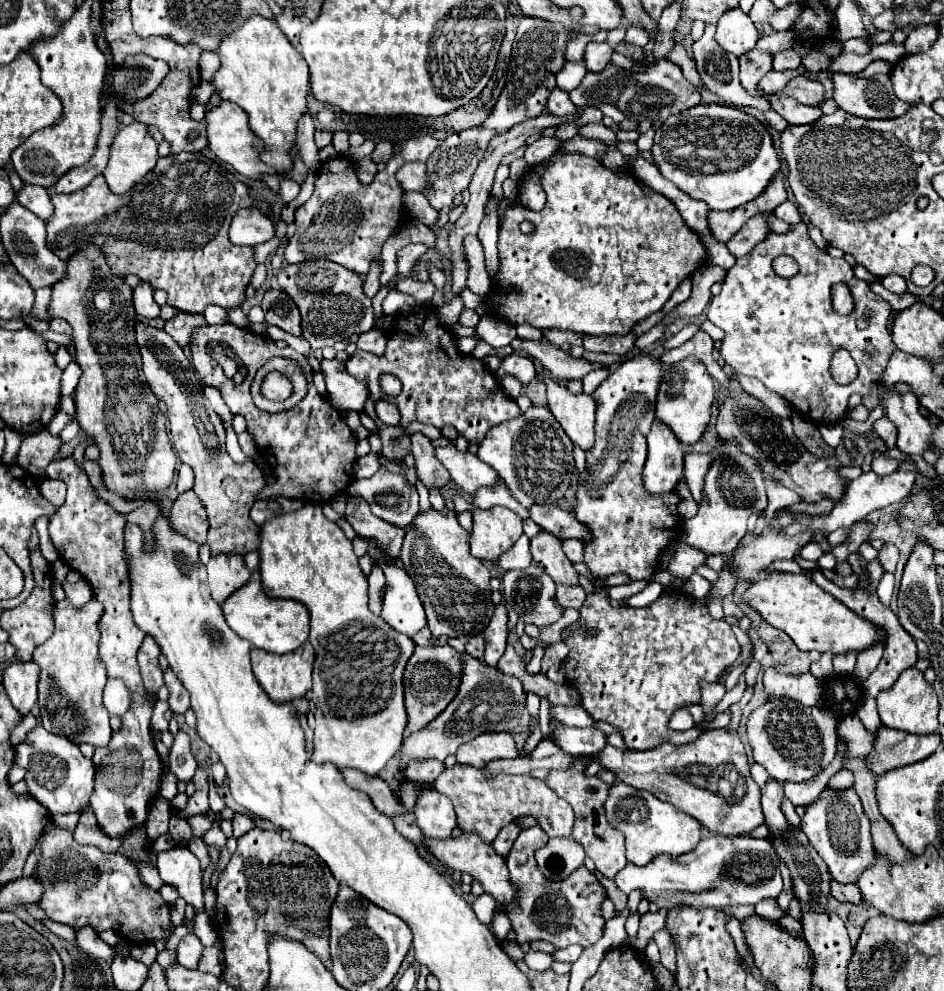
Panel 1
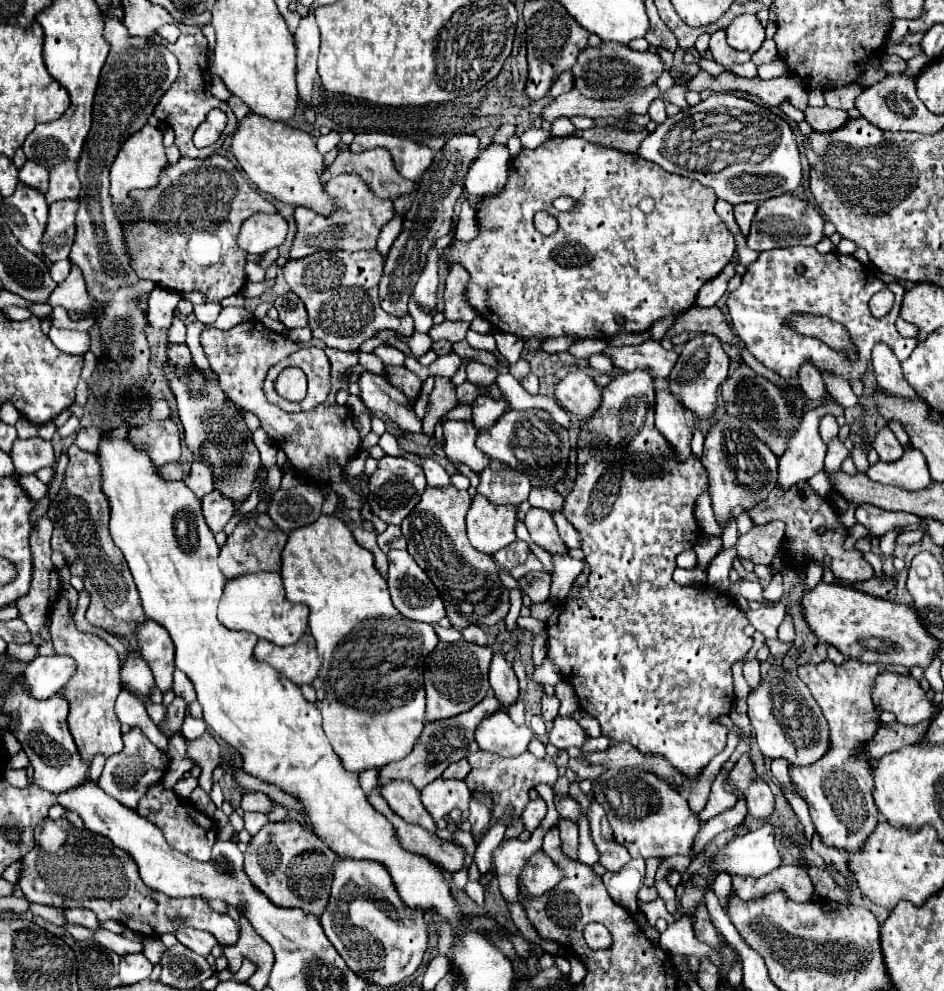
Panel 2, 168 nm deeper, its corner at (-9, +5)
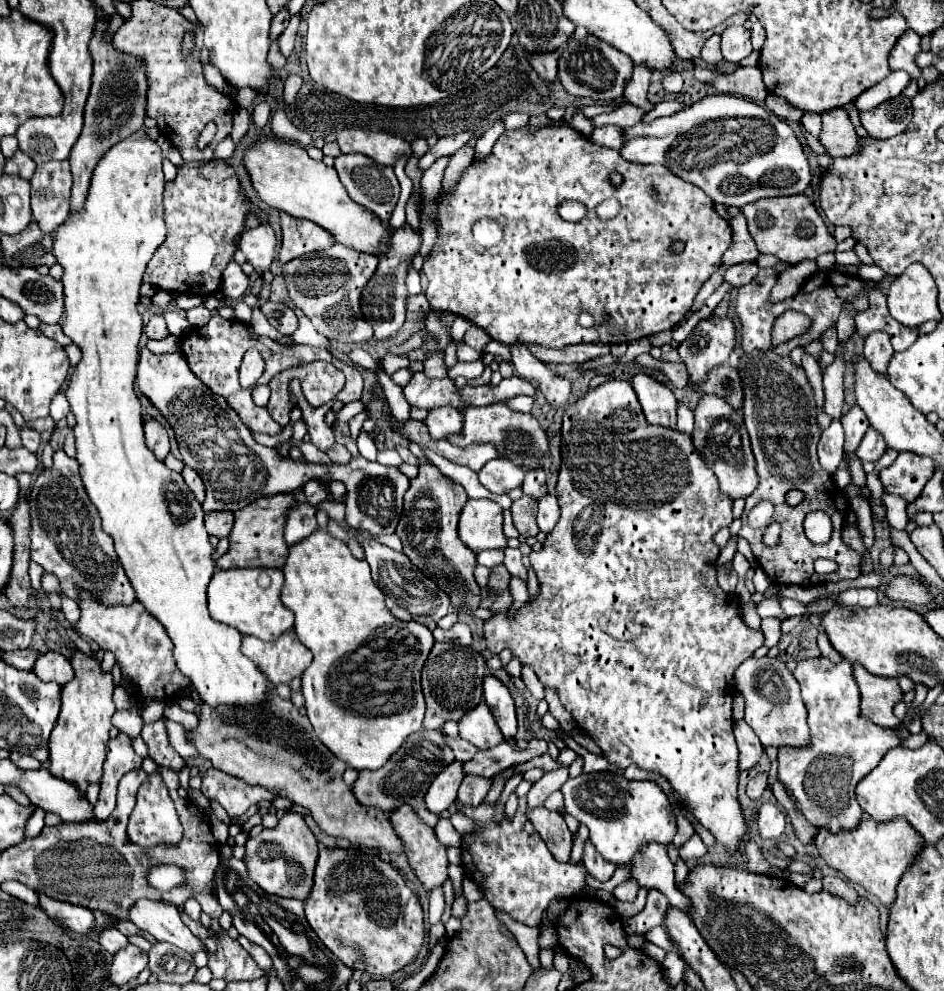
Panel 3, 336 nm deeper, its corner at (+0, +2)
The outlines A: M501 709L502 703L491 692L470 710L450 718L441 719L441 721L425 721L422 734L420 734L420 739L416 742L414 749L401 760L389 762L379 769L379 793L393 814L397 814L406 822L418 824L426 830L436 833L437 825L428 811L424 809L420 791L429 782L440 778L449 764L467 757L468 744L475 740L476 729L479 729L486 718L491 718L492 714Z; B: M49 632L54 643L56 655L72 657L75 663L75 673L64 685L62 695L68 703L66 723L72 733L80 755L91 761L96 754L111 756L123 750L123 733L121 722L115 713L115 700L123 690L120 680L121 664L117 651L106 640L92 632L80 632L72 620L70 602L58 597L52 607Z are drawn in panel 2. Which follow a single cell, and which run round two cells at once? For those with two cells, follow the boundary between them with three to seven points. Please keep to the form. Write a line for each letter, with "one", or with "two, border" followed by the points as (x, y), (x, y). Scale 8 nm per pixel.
A: two, border (380, 784), (400, 779), (411, 783), (419, 791)
B: one

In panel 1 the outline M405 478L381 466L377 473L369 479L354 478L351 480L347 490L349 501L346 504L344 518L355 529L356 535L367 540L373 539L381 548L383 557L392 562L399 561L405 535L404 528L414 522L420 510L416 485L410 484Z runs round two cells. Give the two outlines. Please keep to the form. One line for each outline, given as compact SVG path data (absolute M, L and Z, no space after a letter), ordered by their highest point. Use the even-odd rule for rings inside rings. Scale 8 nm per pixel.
M381 466L377 473L369 477L369 479L354 478L351 480L347 494L349 496L358 496L365 499L371 513L373 513L375 517L378 517L378 519L386 521L386 523L391 523L392 526L405 528L410 526L411 522L414 522L414 518L419 514L420 510L416 485L410 484L405 478L406 477L403 475L391 473L385 466Z
M358 496L348 498L344 518L355 529L356 535L367 540L373 539L381 548L384 558L392 562L399 561L405 535L404 528L392 526L391 523L375 517L365 499Z

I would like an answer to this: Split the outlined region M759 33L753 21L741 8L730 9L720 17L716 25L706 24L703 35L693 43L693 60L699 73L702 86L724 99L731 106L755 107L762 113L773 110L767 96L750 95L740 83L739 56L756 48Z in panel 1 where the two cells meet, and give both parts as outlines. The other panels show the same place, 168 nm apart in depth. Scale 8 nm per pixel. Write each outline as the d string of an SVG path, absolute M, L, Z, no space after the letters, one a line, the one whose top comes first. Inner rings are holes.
M741 8L730 9L716 23L715 39L724 51L739 56L756 48L759 33Z
M706 24L703 35L698 41L693 43L693 60L699 73L702 86L706 87L715 93L719 98L724 99L731 106L740 107L755 107L759 109L762 113L765 111L773 110L767 96L754 96L750 95L740 83L740 61L736 55L727 53L721 46L717 43L715 39L716 35L716 25Z

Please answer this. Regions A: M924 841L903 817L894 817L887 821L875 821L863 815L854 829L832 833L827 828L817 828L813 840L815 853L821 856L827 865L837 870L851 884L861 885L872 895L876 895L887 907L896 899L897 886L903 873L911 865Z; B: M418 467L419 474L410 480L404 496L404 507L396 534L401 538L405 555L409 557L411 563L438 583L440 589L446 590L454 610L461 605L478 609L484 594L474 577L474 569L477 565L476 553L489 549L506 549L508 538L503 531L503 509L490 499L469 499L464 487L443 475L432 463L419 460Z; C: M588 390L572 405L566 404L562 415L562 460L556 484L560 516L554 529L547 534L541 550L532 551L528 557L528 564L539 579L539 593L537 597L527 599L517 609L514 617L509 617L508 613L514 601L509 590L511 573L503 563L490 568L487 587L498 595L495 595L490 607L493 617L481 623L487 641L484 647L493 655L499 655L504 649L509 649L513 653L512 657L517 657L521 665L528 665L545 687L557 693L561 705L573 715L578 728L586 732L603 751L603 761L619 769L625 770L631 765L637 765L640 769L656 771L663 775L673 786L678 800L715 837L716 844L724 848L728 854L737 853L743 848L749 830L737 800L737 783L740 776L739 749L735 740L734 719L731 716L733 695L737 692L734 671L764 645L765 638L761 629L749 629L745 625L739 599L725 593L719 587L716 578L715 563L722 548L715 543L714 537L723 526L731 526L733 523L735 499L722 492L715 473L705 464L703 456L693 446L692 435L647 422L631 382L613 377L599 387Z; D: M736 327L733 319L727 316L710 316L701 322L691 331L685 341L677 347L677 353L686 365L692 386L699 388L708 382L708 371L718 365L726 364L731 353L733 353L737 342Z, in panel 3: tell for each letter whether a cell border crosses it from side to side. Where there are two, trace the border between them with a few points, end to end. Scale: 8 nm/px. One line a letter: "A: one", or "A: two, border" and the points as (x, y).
A: one
B: two, border (468, 498), (459, 514), (457, 535), (475, 554)
C: one
D: one

